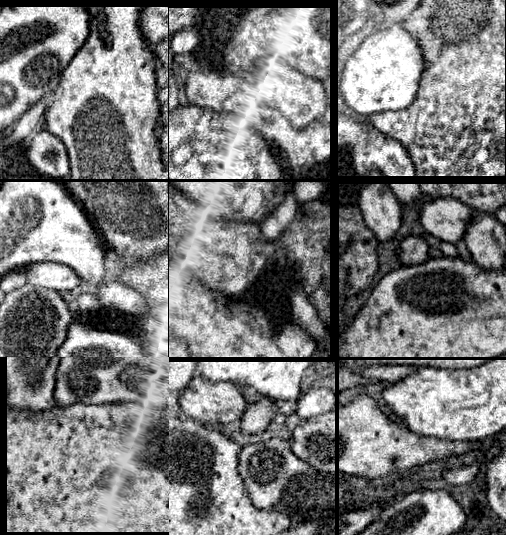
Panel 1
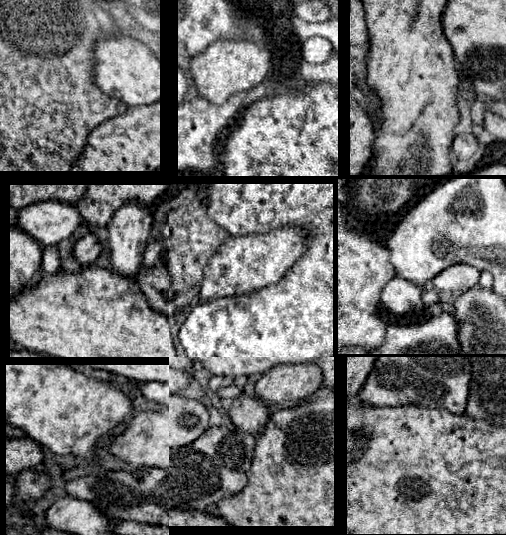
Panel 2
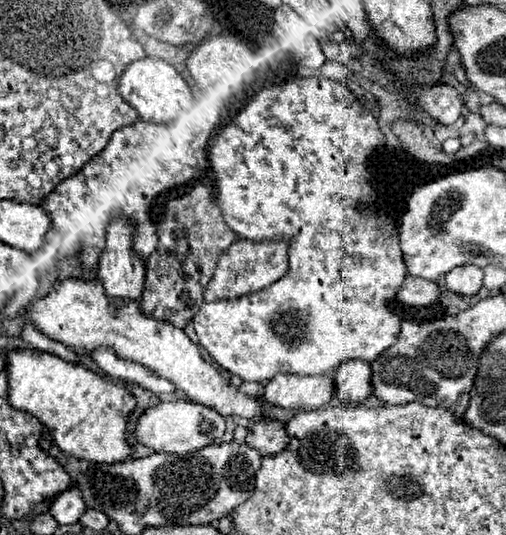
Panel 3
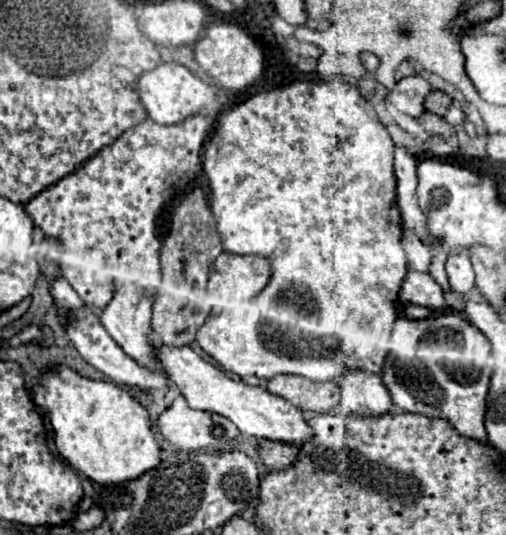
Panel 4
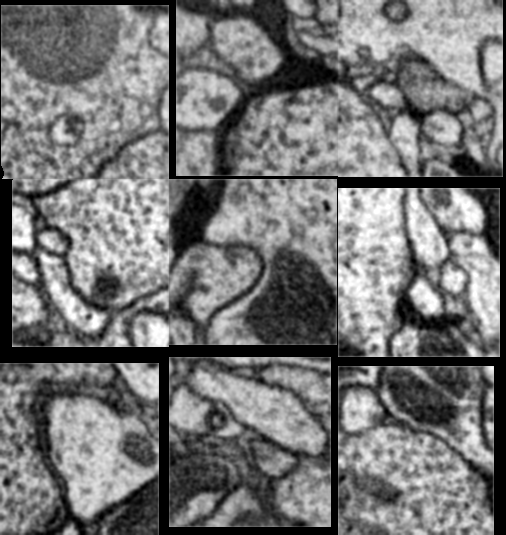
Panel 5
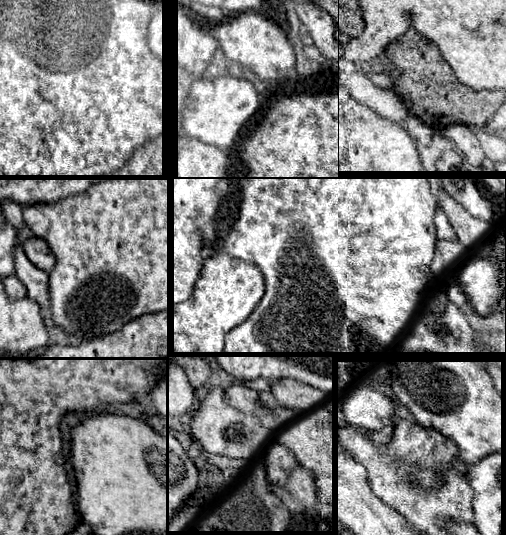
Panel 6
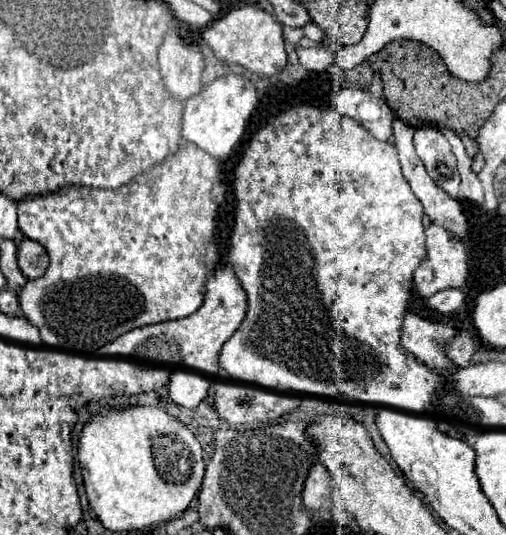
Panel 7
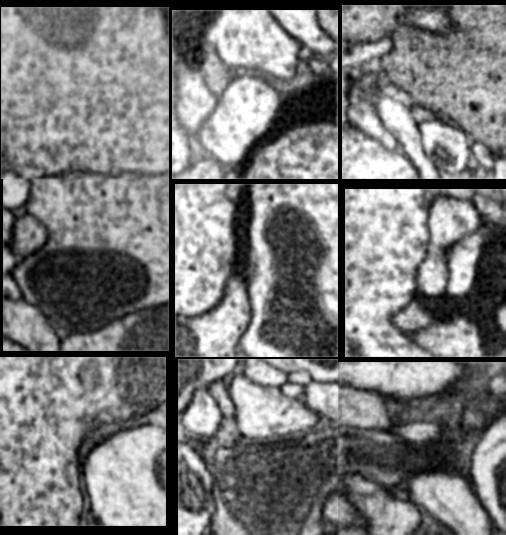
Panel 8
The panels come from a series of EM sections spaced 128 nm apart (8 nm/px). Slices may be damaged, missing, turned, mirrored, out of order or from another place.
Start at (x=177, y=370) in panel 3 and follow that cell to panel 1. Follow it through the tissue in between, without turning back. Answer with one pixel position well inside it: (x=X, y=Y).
(x=448, y=315)

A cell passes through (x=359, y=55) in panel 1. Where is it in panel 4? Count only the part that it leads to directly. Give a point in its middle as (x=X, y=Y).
(x=172, y=94)

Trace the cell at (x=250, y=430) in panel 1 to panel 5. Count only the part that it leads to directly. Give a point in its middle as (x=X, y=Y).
(x=272, y=461)

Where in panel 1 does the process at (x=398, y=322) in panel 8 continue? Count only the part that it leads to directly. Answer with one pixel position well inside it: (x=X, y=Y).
(x=101, y=363)

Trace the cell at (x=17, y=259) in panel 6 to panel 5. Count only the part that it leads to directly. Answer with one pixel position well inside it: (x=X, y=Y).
(x=91, y=321)

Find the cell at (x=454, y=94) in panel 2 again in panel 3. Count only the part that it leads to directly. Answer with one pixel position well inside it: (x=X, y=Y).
(x=400, y=9)

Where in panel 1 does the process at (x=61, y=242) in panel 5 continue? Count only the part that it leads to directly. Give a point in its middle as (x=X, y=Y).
(x=413, y=250)

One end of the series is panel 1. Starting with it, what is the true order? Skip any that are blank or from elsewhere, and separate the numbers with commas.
1, 2, 3, 4, 5, 6, 7, 8

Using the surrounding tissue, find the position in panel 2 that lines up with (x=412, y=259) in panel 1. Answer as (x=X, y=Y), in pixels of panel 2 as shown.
(x=101, y=256)

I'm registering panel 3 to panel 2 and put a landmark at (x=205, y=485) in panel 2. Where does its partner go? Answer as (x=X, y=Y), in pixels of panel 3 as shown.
(x=212, y=493)

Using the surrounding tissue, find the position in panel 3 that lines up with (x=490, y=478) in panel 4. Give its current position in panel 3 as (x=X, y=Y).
(x=489, y=475)

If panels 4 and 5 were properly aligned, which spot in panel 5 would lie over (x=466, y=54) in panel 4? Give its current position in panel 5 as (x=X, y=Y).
(x=467, y=53)

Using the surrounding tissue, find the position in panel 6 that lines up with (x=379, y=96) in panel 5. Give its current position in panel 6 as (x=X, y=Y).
(x=391, y=99)

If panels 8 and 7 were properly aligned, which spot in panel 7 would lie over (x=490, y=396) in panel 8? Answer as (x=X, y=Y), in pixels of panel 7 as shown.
(x=487, y=409)

